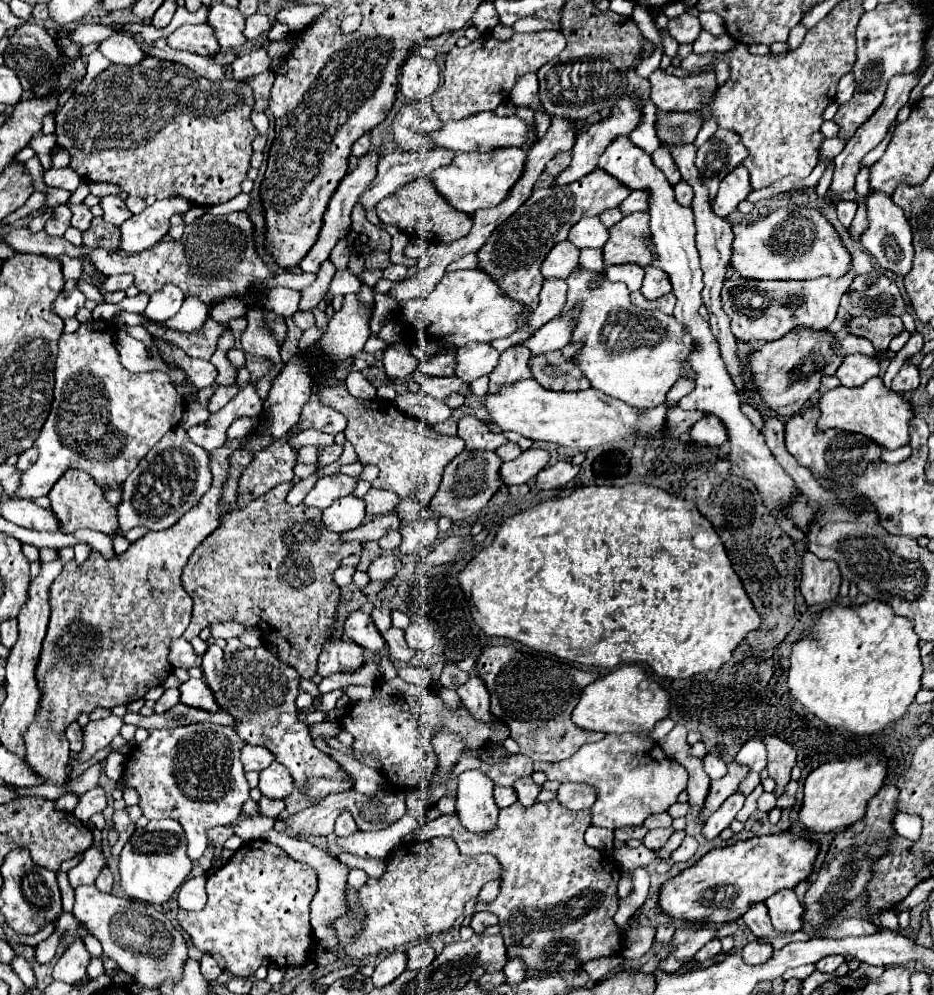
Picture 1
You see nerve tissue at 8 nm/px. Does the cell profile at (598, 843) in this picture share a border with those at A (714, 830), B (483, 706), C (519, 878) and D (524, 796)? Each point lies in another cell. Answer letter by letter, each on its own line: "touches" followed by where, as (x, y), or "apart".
A: apart
B: apart
C: touches (592, 846)
D: apart

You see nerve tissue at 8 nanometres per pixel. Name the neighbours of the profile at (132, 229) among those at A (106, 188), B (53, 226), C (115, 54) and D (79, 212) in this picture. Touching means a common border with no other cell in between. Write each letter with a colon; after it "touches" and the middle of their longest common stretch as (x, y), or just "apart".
A: apart
B: apart
C: apart
D: apart

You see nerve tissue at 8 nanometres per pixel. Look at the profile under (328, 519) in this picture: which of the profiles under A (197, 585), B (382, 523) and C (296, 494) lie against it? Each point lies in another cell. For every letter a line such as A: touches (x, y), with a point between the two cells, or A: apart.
A: touches (326, 526)
B: touches (351, 529)
C: apart

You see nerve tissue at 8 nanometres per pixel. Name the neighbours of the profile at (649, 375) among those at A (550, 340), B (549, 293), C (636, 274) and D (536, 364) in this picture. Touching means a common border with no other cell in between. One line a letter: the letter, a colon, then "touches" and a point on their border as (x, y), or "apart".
A: touches (573, 325)
B: touches (566, 297)
C: touches (617, 281)
D: touches (577, 366)

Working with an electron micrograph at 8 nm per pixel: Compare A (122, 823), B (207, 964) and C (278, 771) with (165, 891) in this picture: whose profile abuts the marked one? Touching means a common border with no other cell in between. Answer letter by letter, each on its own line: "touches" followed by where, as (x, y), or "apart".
A: touches (126, 842)
B: apart
C: apart

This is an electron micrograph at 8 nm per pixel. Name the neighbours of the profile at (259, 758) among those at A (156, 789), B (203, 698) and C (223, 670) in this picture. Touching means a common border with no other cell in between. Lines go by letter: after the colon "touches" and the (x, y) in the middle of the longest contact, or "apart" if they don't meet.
A: touches (240, 758)
B: apart
C: touches (262, 746)

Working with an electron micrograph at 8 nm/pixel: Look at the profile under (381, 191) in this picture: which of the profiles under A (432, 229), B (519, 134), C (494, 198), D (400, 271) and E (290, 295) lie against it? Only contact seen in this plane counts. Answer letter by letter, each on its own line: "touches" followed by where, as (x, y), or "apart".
A: touches (400, 188)
B: touches (447, 149)
C: touches (443, 165)
D: apart
E: apart

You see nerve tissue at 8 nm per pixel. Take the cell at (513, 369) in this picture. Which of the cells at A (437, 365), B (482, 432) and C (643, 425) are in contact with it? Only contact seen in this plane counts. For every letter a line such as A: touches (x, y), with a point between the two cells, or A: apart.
A: apart
B: apart
C: touches (510, 382)

